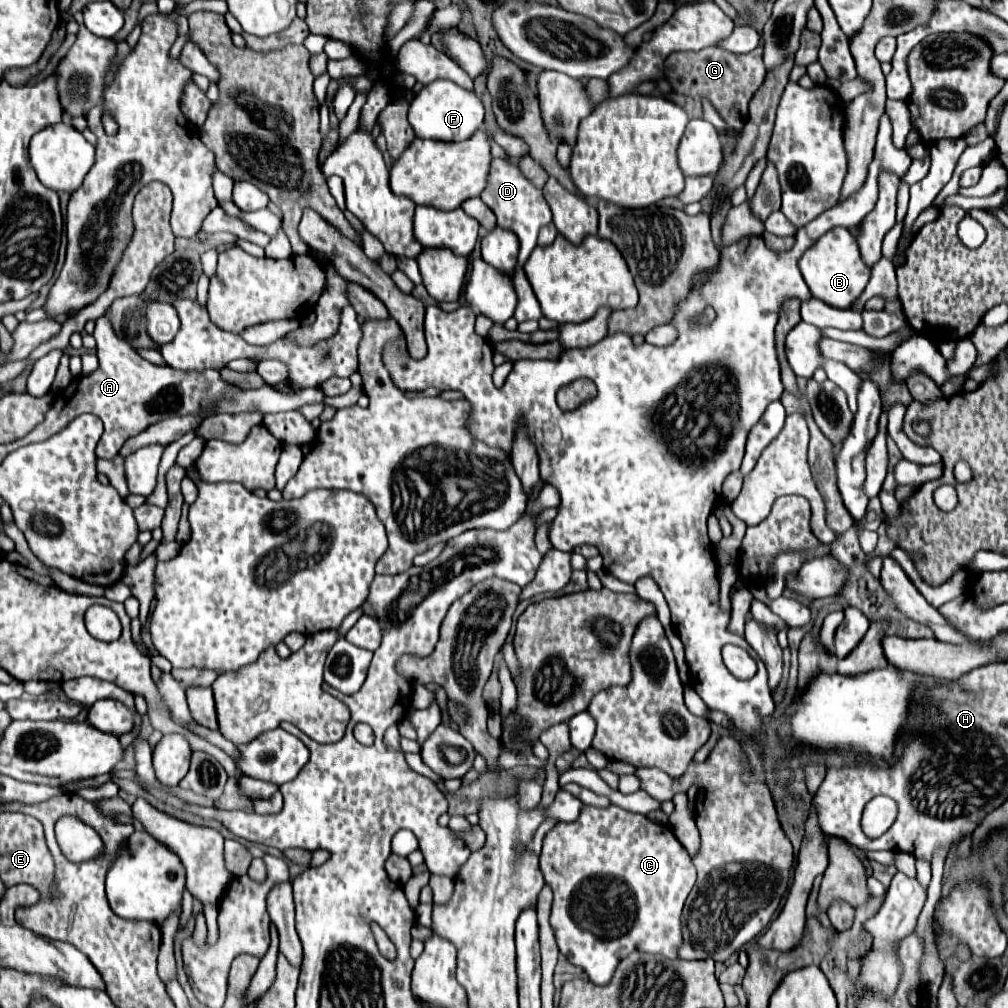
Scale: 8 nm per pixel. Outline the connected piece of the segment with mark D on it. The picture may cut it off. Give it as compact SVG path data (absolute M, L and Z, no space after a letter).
M493 158L491 168L489 168L489 178L487 186L481 192L481 200L495 212L497 216L497 226L513 230L521 242L521 252L519 252L519 264L523 266L533 248L537 246L537 238L541 226L547 226L551 222L551 210L541 194L539 188L535 188L519 170L517 162L511 158Z

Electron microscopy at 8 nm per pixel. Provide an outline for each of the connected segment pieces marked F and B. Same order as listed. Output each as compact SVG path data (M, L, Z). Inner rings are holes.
M435 80L427 84L409 106L409 124L415 130L417 138L429 140L465 140L483 124L483 104L475 96L451 80Z
M831 228L823 234L799 260L801 274L813 294L813 298L827 302L833 308L851 308L859 296L863 294L869 278L871 268L861 262L861 254L857 250L857 240L847 228Z

